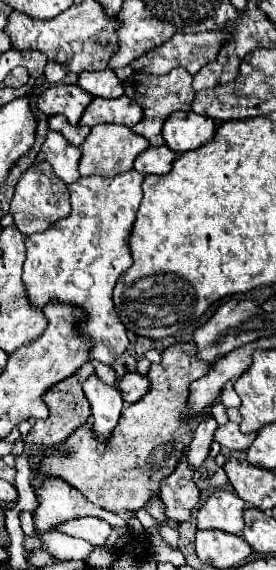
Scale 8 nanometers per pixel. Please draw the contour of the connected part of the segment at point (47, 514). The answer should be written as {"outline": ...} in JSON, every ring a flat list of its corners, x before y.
{"outline":[[23,441,23,447,25,447,25,455,29,457,29,463,31,463,31,469,33,469,33,489,37,493,37,509,33,511,33,521,35,521,35,529,39,535,43,533,51,533,55,531,61,523,65,521,73,521,73,519,81,519,81,517,99,517,99,519,105,519,111,527,125,527,127,521,125,521,125,515,121,513,109,513,107,509,101,509,89,501,85,501,85,497,81,497,81,491,79,489,73,489,73,485,69,485,67,481,61,481,59,477,47,477,39,471,41,467,41,461,49,455,55,455,59,453,55,447,49,447,45,449,43,445,33,445,33,443,27,443]]}

